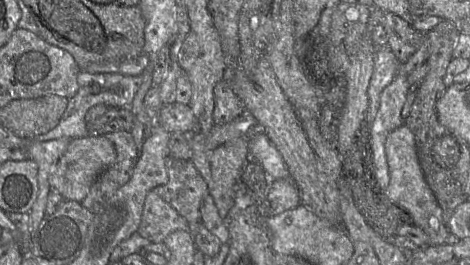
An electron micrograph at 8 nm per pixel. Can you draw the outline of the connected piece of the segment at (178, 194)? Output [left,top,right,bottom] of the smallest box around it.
[153,156,210,223]

